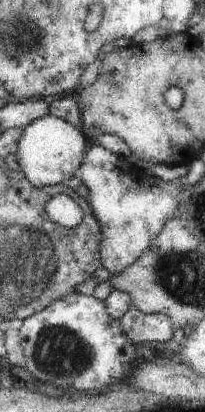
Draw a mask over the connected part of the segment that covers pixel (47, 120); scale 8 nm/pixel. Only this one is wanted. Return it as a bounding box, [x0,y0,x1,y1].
[16,115,86,187]

